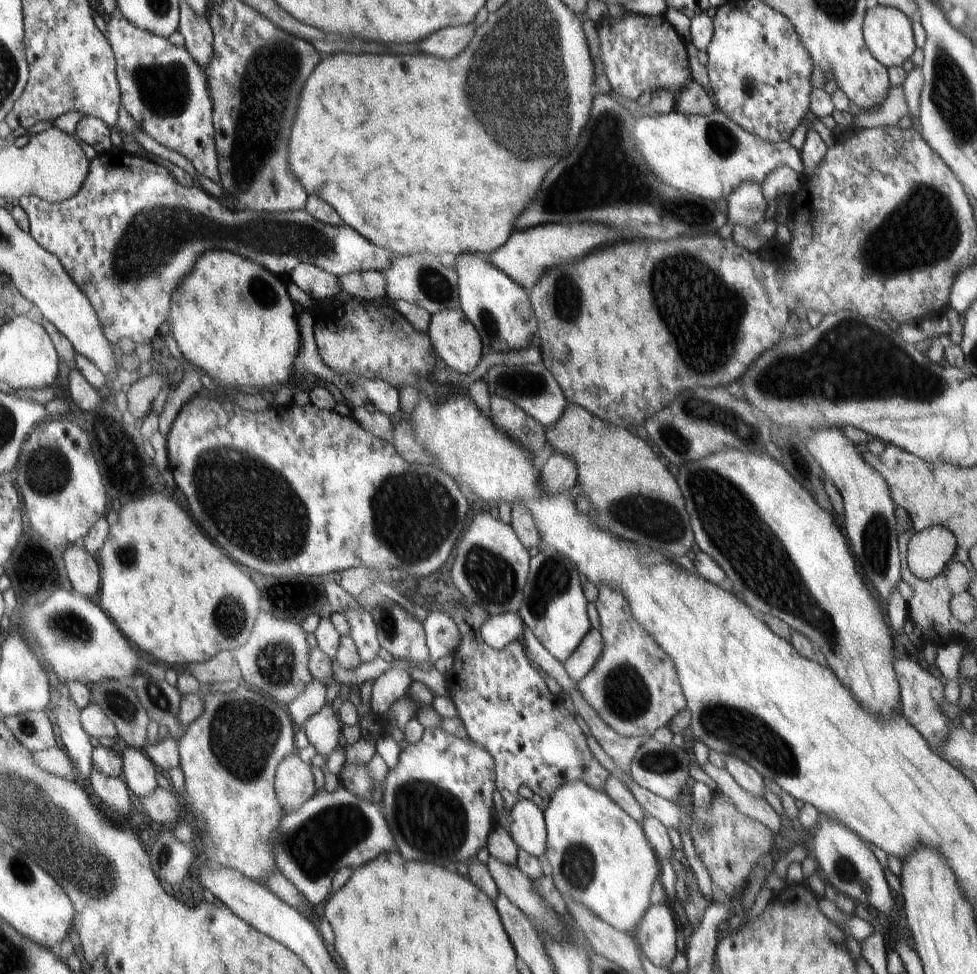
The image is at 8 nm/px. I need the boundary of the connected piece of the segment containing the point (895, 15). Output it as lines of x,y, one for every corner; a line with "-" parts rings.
876,5
865,12
863,39
886,68
902,67
916,50
911,20
894,7

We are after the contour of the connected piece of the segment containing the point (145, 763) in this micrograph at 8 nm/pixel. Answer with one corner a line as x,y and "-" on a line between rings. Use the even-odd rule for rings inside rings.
126,747
120,756
123,762
122,778
127,787
139,798
149,797
159,787
156,782
158,768
140,749

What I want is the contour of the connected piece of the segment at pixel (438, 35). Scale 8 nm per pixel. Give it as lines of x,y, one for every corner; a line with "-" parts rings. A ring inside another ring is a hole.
475,24
446,27
428,35
421,40
420,52
426,55
437,56
441,59
451,59
458,56
475,36

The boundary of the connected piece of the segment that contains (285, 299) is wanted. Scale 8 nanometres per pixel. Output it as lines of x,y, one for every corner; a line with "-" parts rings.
220,249
206,252
206,254
200,256
200,260
196,262
196,268
192,270
192,274
186,276
184,284
172,294
172,308
169,310
169,320
172,320
171,330
180,352
182,352
188,362
192,362
192,364
198,366
200,370
204,370
208,376
216,378
216,380
221,380
228,384
228,386
243,386
243,388
248,391
257,392
260,390
274,390
284,383
290,384
294,380
295,360
301,350
301,338
294,301
290,295
288,295
286,287
287,284
285,284
280,277
277,277
268,269
239,254

